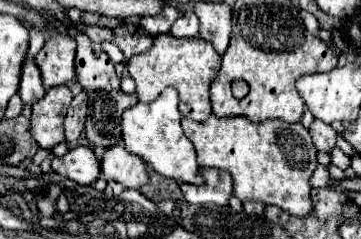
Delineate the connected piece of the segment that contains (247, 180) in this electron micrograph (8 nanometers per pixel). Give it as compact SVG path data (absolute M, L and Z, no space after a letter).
M210 115L204 123L184 117L182 127L184 135L196 147L200 167L228 171L234 177L234 195L240 201L262 201L264 205L276 205L300 219L312 213L310 177L318 167L318 151L302 123L288 125L268 121L260 123L260 127L252 127L246 119L216 119L216 115Z

